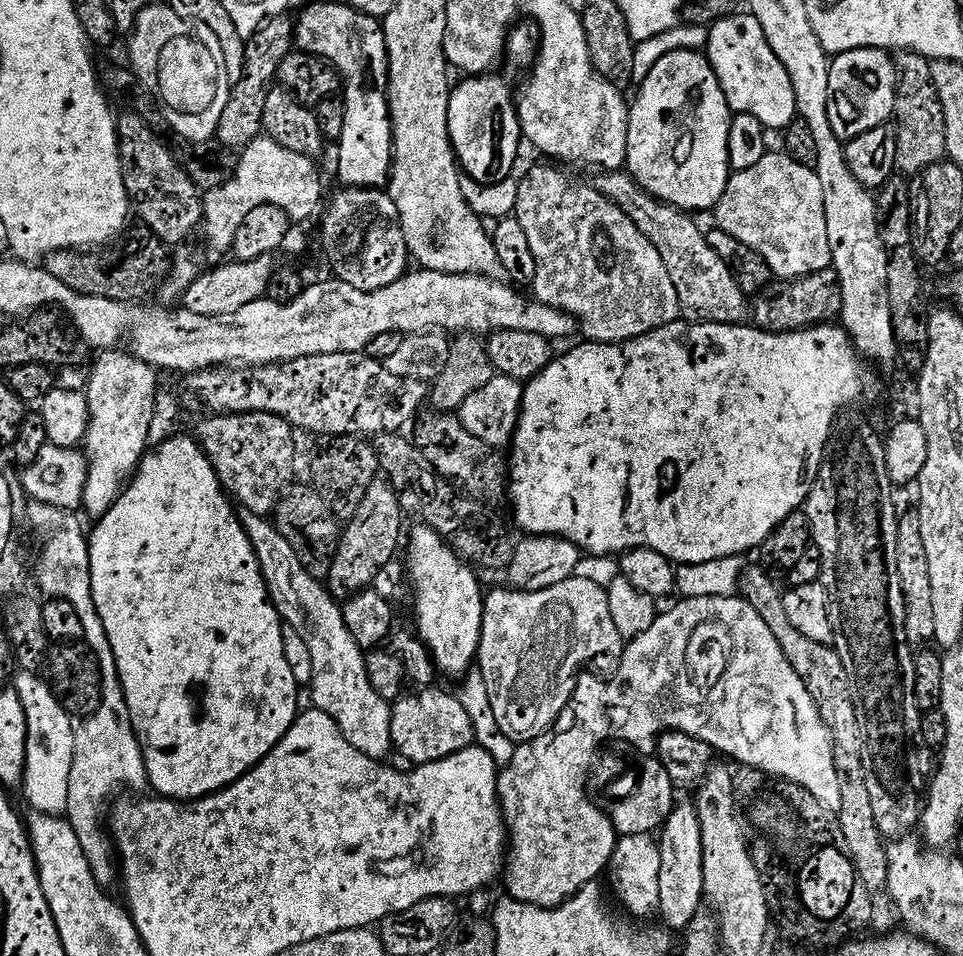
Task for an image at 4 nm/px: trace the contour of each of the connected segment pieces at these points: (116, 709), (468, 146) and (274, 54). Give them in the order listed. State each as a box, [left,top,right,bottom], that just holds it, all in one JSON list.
[[65,679,150,888],[448,74,522,185],[218,15,294,150]]

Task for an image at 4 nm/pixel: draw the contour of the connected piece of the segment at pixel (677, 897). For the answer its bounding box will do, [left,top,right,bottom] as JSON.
[660,807,705,928]

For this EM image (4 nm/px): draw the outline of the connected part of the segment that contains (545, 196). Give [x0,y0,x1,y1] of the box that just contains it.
[514,168,681,344]

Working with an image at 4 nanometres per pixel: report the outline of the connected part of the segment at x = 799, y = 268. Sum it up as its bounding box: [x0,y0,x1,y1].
[714,150,833,280]

